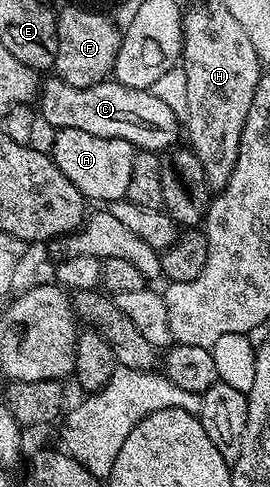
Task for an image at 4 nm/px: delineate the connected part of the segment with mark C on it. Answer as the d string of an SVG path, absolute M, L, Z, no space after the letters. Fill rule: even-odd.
M50 76L49 82L42 84L39 89L39 117L42 122L53 125L54 130L74 129L75 131L87 131L87 135L99 135L107 139L127 139L134 150L148 151L160 154L168 151L178 144L177 136L182 136L183 125L179 120L179 113L172 109L161 97L156 97L156 92L148 89L132 89L123 87L115 79L106 79L91 87L71 87L60 77Z

